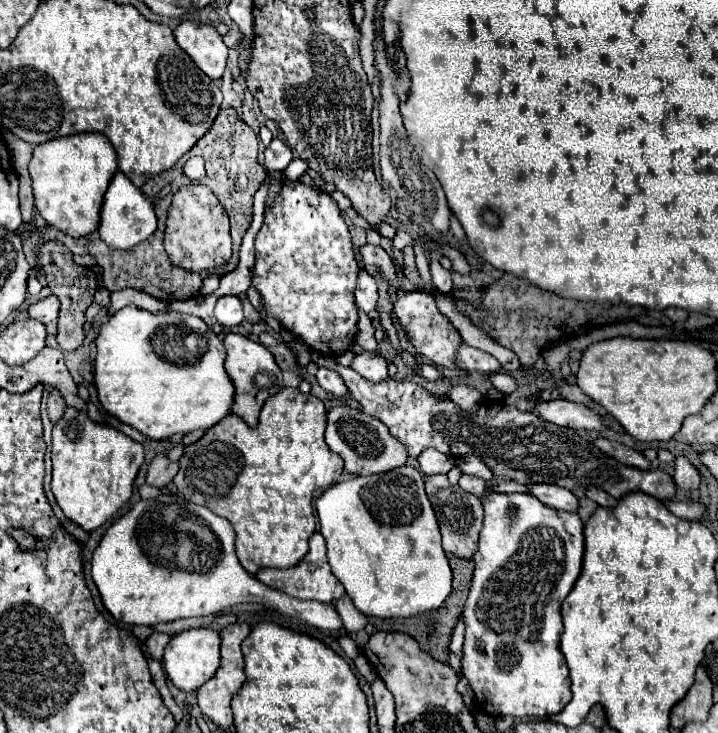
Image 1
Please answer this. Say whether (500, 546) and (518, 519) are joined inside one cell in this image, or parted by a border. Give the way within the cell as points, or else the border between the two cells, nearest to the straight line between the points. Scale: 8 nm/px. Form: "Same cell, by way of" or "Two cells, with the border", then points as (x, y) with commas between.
Same cell, by way of (510, 539)

